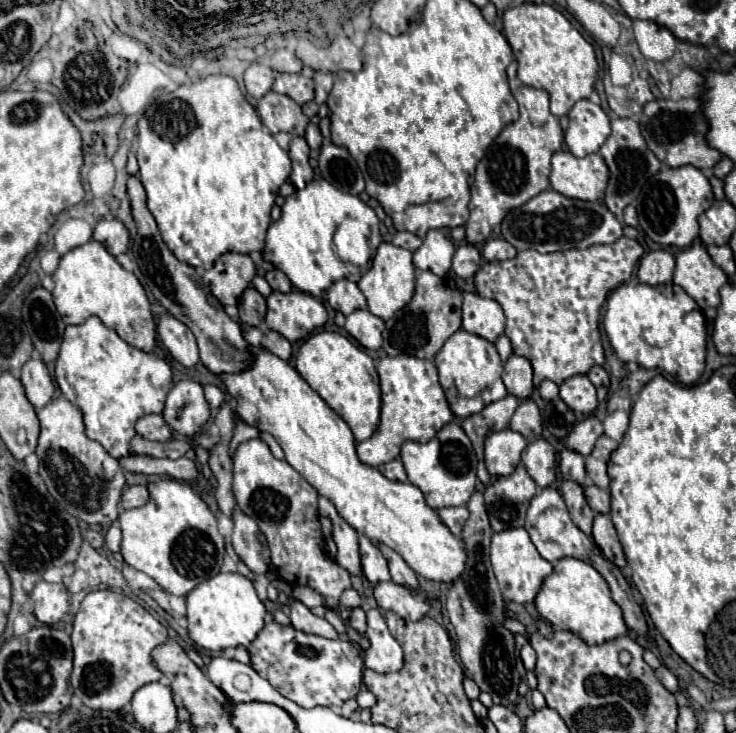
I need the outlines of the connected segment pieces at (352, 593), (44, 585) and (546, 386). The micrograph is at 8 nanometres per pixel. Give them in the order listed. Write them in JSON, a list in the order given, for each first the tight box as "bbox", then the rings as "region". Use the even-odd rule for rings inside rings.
[{"bbox":[340,588,360,606],"region":[[[348,588],[342,592],[342,598],[340,598],[340,606],[360,606],[360,596],[354,588]]]},{"bbox":[30,580,70,626],"region":[[[42,580],[34,586],[30,596],[34,602],[34,616],[46,626],[60,622],[70,608],[70,592],[64,584],[50,584]]]},{"bbox":[540,380,558,400],"region":[[[544,380],[544,382],[540,384],[540,396],[542,396],[544,400],[554,400],[554,398],[558,398],[558,386],[556,386],[552,380]]]}]

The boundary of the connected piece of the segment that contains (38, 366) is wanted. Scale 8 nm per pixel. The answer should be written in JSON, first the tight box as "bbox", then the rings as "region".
{"bbox":[20,356,54,408],"region":[[[36,356],[30,358],[24,366],[22,366],[22,376],[20,382],[26,390],[26,398],[30,400],[30,404],[34,408],[42,408],[50,402],[52,394],[54,394],[54,384],[52,378],[48,374],[46,364]]]}

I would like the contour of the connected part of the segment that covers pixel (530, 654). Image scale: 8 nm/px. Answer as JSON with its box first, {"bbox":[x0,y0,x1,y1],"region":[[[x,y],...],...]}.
{"bbox":[520,644,536,670],"region":[[[526,644],[522,650],[520,650],[520,656],[522,656],[522,662],[526,666],[526,670],[534,670],[536,668],[536,652],[530,644]]]}

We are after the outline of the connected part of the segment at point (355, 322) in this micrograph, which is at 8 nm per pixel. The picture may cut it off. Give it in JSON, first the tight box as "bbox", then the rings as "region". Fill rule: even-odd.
{"bbox":[346,310,384,350],"region":[[[354,310],[346,318],[347,334],[350,334],[366,350],[378,350],[382,346],[384,322],[368,310]]]}

